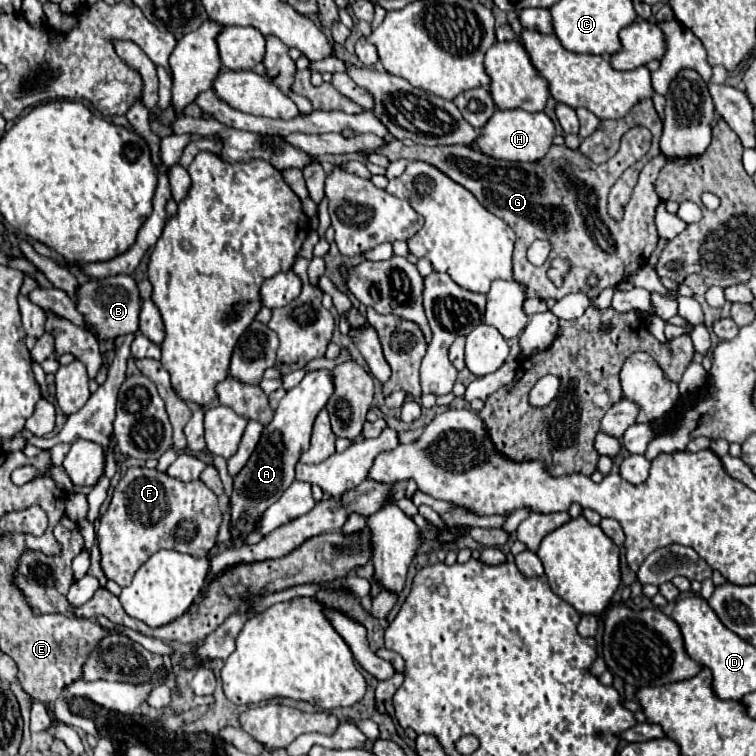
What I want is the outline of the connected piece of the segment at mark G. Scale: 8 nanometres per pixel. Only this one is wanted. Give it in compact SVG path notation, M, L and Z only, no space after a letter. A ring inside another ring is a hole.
M643 126L631 128L623 140L619 152L605 164L593 164L579 150L569 150L567 146L551 146L547 156L535 164L519 164L507 160L489 158L469 146L411 146L405 148L399 140L391 140L387 146L379 148L377 154L387 156L391 162L397 158L423 160L437 166L451 180L465 186L491 214L505 220L517 234L515 252L513 252L513 276L519 284L525 284L525 294L529 298L555 298L569 292L583 290L591 298L597 296L603 288L615 286L621 280L627 280L637 268L645 266L651 252L657 246L657 230L653 224L655 206L661 202L657 198L655 182L657 174L665 166L667 158L659 154L651 158L639 174L639 182L627 204L627 212L621 220L615 220L607 212L607 194L615 180L633 166L639 158L647 154L651 146L651 132ZM533 238L549 238L553 242L551 258L535 268L525 260L525 250ZM553 258L565 258L571 266L571 272L565 274L563 286L555 288L549 280L547 270ZM597 274L597 284L589 286L587 276Z

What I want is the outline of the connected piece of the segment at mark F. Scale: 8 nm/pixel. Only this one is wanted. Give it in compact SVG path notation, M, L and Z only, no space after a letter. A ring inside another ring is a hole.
M129 468L119 480L107 512L99 518L99 550L105 576L119 586L129 586L139 566L157 550L177 550L205 558L215 546L221 524L217 496L201 482L173 480L165 472Z

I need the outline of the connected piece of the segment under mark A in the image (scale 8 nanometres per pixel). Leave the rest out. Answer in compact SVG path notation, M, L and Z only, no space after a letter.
M315 370L305 374L299 386L287 390L283 400L279 402L271 424L263 428L261 440L251 454L249 462L243 470L233 478L233 494L231 494L231 522L229 530L239 530L239 536L231 536L233 544L243 544L251 532L257 530L261 522L261 512L275 504L281 498L281 492L289 488L295 480L295 464L299 462L301 454L309 448L311 428L315 416L325 408L329 396L333 394L331 374L327 370Z

